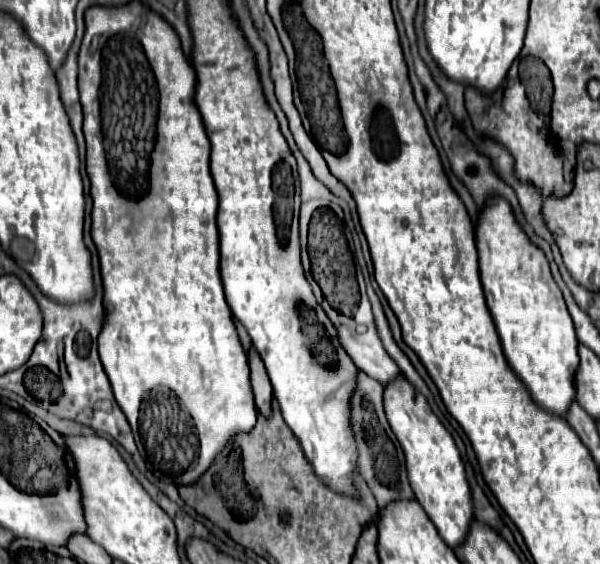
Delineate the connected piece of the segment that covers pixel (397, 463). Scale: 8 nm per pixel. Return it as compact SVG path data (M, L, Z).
M358 370L356 376L356 390L350 398L350 420L352 420L352 436L358 452L358 468L372 490L374 498L378 500L378 506L386 506L388 502L402 500L402 498L414 498L414 492L408 482L406 464L404 464L404 452L390 430L390 424L384 414L382 406L382 384L370 378L366 372Z

